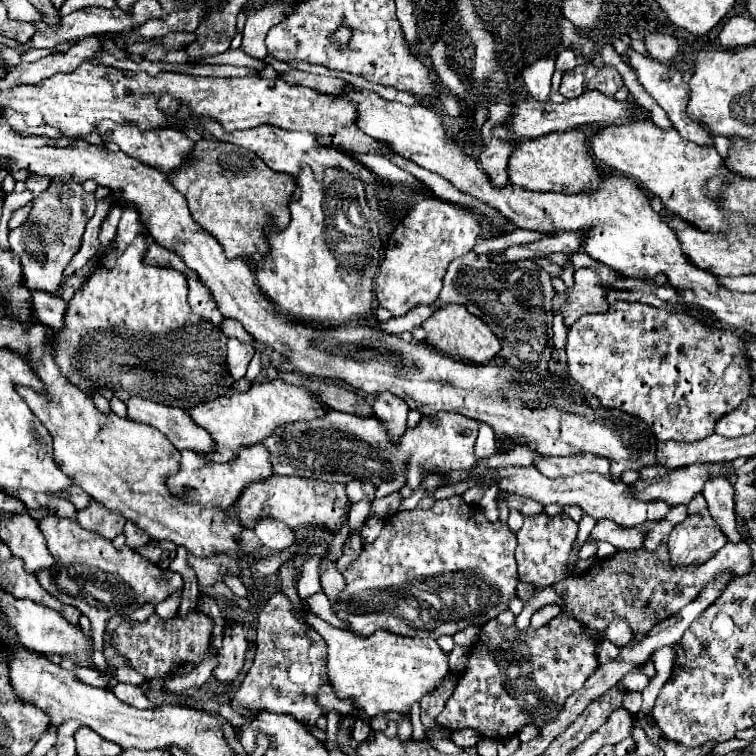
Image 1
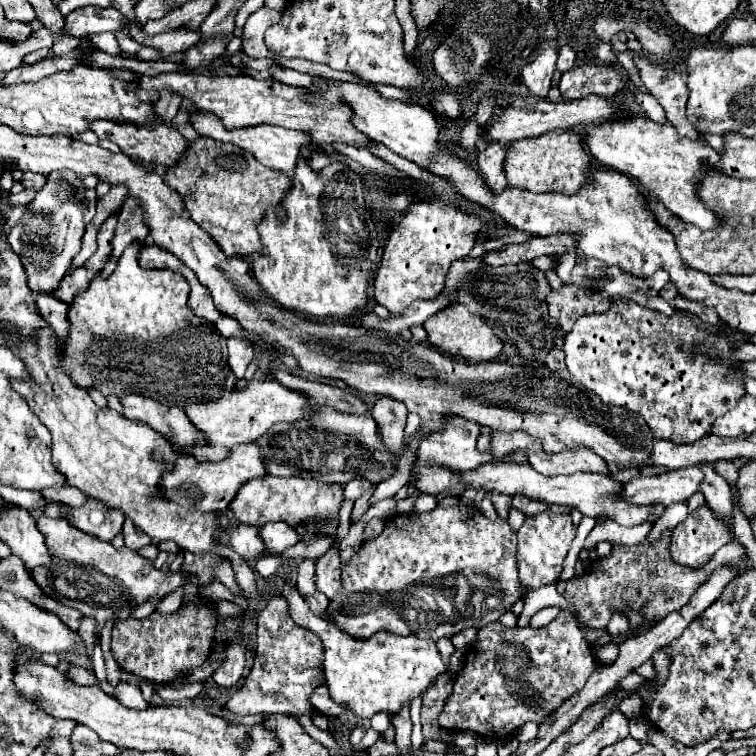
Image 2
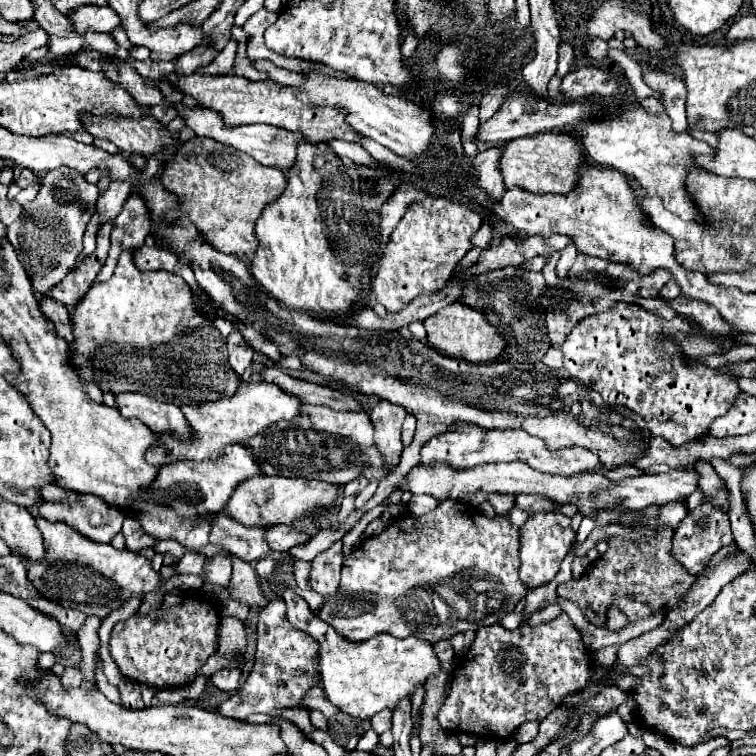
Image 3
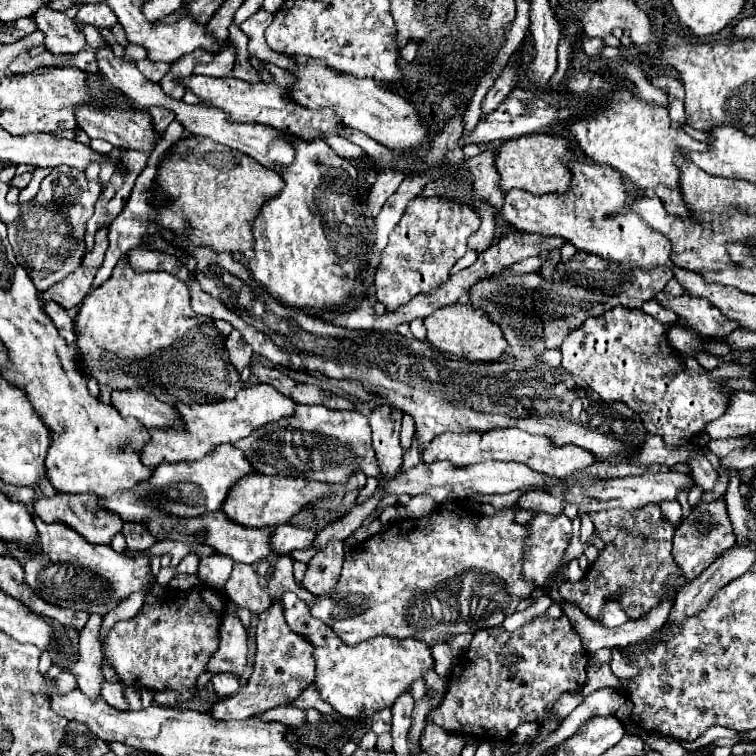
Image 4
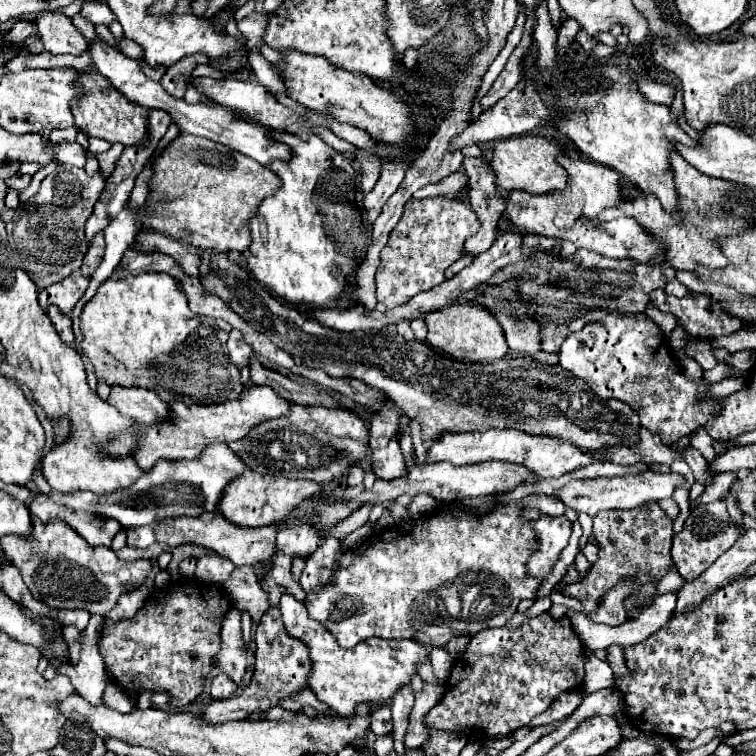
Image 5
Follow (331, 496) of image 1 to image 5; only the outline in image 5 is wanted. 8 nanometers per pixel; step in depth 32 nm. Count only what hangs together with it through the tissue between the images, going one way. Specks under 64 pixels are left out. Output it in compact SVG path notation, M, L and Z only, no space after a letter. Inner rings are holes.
M254 470L242 472L228 488L224 488L224 500L220 500L218 512L224 512L232 524L240 524L246 528L258 528L258 526L268 526L276 522L288 520L290 512L294 506L298 506L302 500L316 496L322 492L324 486L316 484L312 480L292 480L286 476L274 476L274 474L258 474Z

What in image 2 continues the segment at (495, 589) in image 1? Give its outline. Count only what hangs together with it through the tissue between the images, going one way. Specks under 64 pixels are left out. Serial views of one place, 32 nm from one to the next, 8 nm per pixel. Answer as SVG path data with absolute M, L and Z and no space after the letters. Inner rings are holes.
M442 498L438 502L438 506L432 512L426 514L400 514L396 518L392 518L390 522L386 522L384 530L380 536L376 536L374 540L366 540L358 554L354 554L348 564L342 568L342 588L336 594L336 598L330 600L330 606L326 610L326 614L332 618L334 626L342 632L346 632L352 638L360 638L366 640L370 636L374 636L376 632L390 632L396 636L424 636L428 640L440 640L440 638L450 638L466 628L482 628L484 624L496 622L502 614L510 612L514 602L522 598L522 590L520 590L520 580L518 580L518 564L516 564L516 530L510 528L508 520L496 518L496 520L488 520L478 508L466 506L460 498Z

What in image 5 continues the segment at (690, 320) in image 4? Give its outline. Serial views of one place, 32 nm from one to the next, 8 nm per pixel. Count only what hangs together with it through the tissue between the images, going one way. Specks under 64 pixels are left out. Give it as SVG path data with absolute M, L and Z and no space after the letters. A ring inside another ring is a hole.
M654 290L650 292L650 304L662 312L674 314L684 332L692 338L718 338L744 328L736 316L728 316L728 312L724 312L716 300L708 300L708 296L690 294L676 298L668 296L664 290Z

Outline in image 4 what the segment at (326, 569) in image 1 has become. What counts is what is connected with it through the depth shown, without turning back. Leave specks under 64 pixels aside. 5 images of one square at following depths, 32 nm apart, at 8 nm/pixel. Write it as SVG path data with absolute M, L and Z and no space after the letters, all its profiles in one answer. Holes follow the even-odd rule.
M330 540L308 562L308 570L304 574L302 586L312 594L324 594L332 590L338 580L336 576L340 576L342 560L344 560L344 542Z

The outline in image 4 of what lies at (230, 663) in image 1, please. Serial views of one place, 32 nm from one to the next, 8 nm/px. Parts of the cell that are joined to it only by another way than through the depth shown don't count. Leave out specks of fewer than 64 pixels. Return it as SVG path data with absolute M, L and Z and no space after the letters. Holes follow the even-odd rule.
M218 672L218 674L212 676L212 686L214 686L214 694L218 694L220 698L228 698L228 696L232 696L232 694L238 692L240 682L232 674Z

